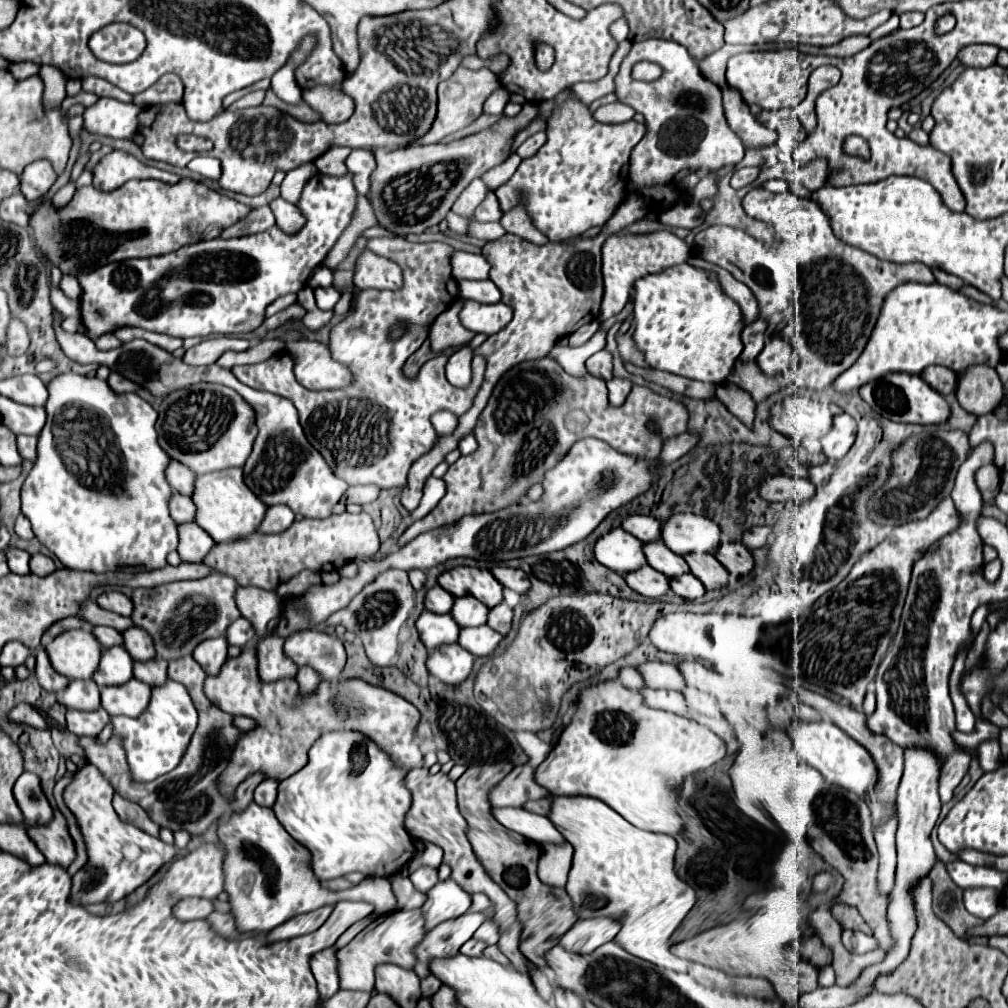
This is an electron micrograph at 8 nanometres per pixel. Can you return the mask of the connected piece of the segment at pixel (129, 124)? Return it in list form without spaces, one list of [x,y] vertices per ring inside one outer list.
[[[98,99],[84,111],[84,129],[114,139],[130,139],[138,131],[138,115],[142,109],[134,103]]]

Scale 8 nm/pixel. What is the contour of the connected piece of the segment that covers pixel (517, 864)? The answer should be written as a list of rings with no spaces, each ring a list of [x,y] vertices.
[[[474,765],[468,767],[466,773],[456,781],[458,789],[458,805],[462,815],[468,821],[466,837],[474,849],[474,855],[490,875],[494,883],[502,887],[502,891],[516,901],[518,905],[518,921],[522,923],[522,937],[520,937],[520,951],[526,959],[530,959],[534,965],[550,973],[550,967],[546,963],[546,953],[560,943],[564,933],[578,921],[572,901],[564,887],[550,887],[542,883],[536,875],[538,859],[542,853],[542,847],[528,841],[520,833],[514,833],[506,827],[502,827],[496,817],[492,815],[490,805],[490,791],[510,773],[512,769],[504,769],[498,765]]]

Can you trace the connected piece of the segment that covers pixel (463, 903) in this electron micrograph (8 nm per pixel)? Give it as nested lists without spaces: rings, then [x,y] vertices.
[[[438,881],[430,891],[426,891],[426,901],[420,907],[426,919],[426,929],[432,929],[434,925],[460,917],[470,907],[470,895],[454,881]]]

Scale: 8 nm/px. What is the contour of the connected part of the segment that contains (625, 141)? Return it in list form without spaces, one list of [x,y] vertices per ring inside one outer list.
[[[570,93],[558,95],[556,103],[558,109],[546,129],[548,141],[534,157],[524,159],[512,179],[494,193],[504,211],[514,207],[522,193],[534,225],[550,241],[566,241],[580,237],[590,227],[604,225],[614,215],[628,183],[630,151],[644,137],[646,129],[644,123],[634,119],[616,125],[596,123]]]

